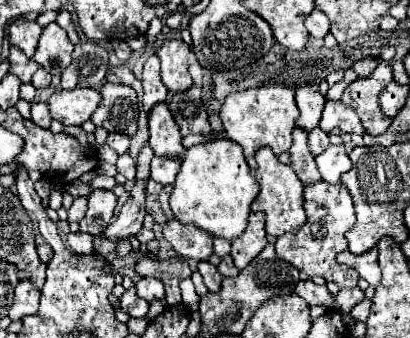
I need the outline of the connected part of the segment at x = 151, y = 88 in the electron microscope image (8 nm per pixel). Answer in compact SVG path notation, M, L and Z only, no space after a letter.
M151 56L145 66L143 66L143 76L141 76L143 88L145 88L145 96L143 96L143 108L149 114L151 108L155 104L161 104L167 100L167 88L161 82L159 76L159 58Z

